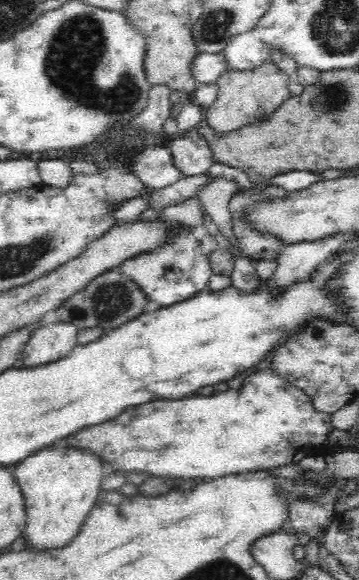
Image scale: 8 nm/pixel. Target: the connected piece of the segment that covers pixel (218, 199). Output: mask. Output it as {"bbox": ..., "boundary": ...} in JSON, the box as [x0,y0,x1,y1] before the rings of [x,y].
{"bbox":[197,178,241,251],"boundary":[[[221,178],[202,188],[197,198],[203,209],[219,227],[221,235],[229,241],[231,246],[239,248],[241,251],[241,239],[235,235],[234,218],[228,205],[235,192],[237,192],[235,182]]]}

